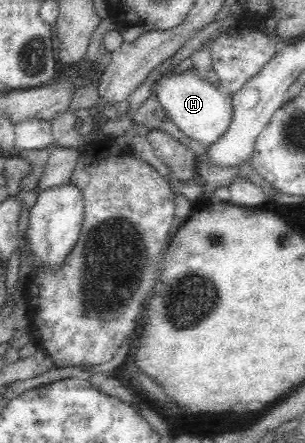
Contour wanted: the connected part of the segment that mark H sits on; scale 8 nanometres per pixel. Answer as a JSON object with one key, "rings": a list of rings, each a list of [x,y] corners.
{"rings":[[[176,64],[166,73],[162,73],[150,86],[150,95],[156,99],[172,119],[174,125],[190,140],[198,141],[206,147],[216,142],[226,132],[232,120],[232,96],[215,88],[205,77],[198,75],[194,67],[185,71],[176,71]]]}

